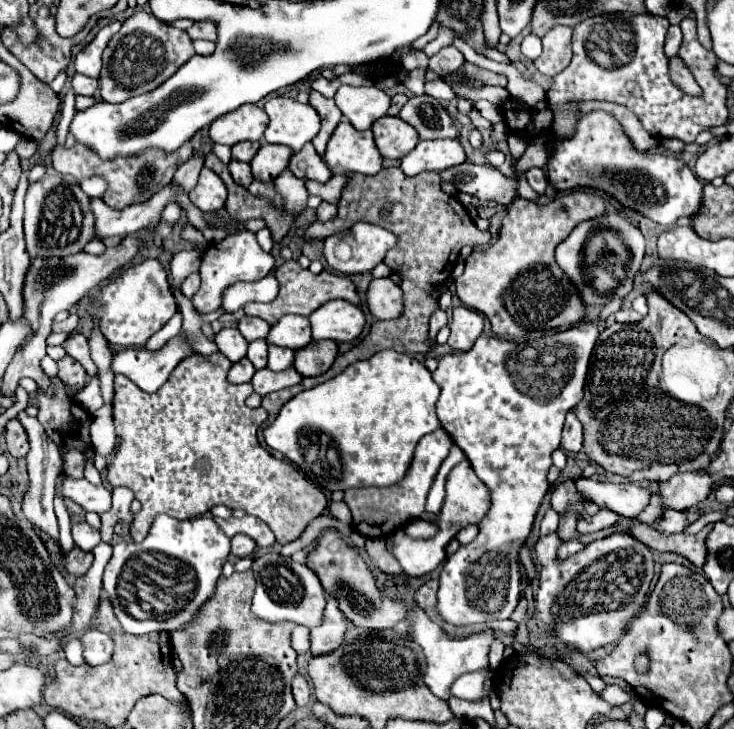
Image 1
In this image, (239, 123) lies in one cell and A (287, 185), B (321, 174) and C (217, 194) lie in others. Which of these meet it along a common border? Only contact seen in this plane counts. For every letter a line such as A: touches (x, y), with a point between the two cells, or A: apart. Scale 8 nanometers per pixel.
A: apart
B: apart
C: apart

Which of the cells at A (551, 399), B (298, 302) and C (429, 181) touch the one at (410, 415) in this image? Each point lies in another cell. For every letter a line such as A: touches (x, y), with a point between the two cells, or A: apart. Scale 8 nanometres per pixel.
A: touches (436, 399)
B: apart
C: touches (367, 358)

